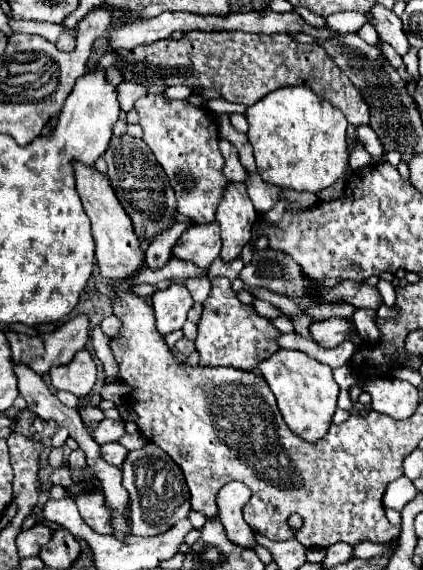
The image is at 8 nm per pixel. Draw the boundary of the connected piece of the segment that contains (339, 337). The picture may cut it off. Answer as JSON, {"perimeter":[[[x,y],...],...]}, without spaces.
{"perimeter":[[[329,318],[325,322],[317,322],[317,324],[313,324],[311,334],[313,334],[315,342],[321,344],[323,348],[335,348],[337,344],[341,344],[345,340],[353,340],[357,350],[361,345],[361,338],[355,330],[355,326],[345,318]]]}

